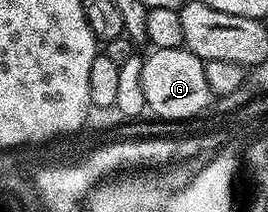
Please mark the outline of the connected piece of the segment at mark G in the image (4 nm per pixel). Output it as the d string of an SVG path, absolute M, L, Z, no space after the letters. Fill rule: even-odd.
M185 46L157 48L148 53L141 70L141 86L145 86L147 112L152 117L172 122L191 122L194 116L199 116L207 107L212 107L213 97L209 82L205 82L205 66L200 56Z

